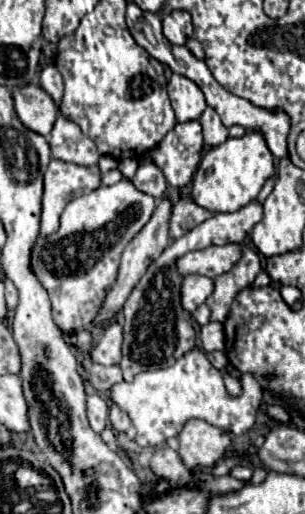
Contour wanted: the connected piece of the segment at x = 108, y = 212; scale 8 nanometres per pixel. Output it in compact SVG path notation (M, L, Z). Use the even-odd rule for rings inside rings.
M125 178L119 184L101 186L85 196L71 200L61 214L59 230L51 236L37 238L31 250L31 270L51 298L53 320L59 330L75 334L85 330L91 336L97 336L105 326L121 322L123 312L119 310L109 322L99 326L99 308L107 296L107 290L117 280L123 248L149 222L153 210L155 198L139 192L131 180Z

